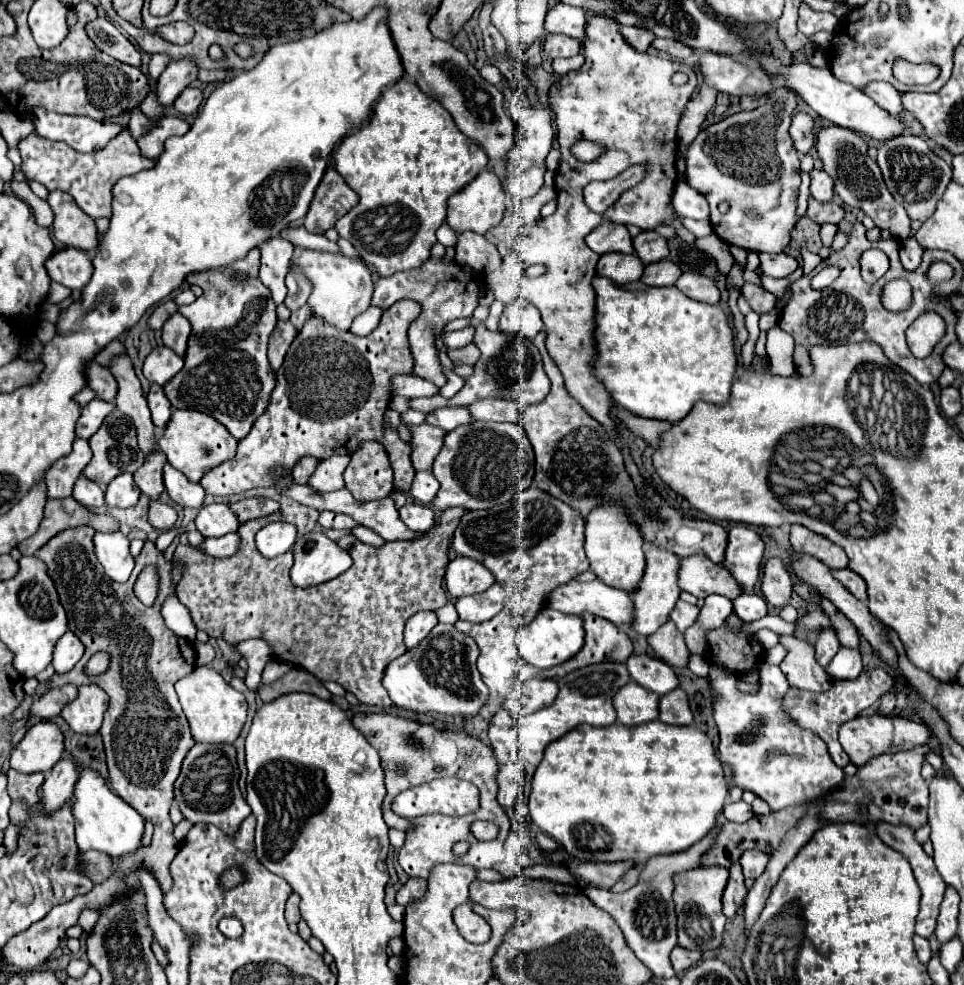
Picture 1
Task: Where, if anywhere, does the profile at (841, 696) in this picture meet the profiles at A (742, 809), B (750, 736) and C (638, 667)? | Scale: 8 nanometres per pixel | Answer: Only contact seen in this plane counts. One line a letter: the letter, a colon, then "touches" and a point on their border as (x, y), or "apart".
A: apart
B: touches (808, 730)
C: apart

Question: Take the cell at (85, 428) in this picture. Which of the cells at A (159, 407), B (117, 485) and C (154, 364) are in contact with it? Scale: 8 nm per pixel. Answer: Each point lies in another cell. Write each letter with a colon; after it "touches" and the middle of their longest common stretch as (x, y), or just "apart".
A: apart
B: apart
C: apart

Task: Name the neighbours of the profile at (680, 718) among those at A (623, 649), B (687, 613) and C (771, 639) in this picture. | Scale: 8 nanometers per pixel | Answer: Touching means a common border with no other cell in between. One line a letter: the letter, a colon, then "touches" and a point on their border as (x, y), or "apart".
A: apart
B: apart
C: apart

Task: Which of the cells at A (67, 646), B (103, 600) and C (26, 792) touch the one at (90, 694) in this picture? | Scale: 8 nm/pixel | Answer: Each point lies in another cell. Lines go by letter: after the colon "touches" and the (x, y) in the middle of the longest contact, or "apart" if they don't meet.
A: apart
B: touches (106, 693)
C: apart

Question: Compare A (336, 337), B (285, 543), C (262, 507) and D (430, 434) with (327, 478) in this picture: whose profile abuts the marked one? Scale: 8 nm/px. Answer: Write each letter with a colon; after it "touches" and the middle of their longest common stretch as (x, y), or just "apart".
A: touches (334, 455)
B: apart
C: apart
D: apart

